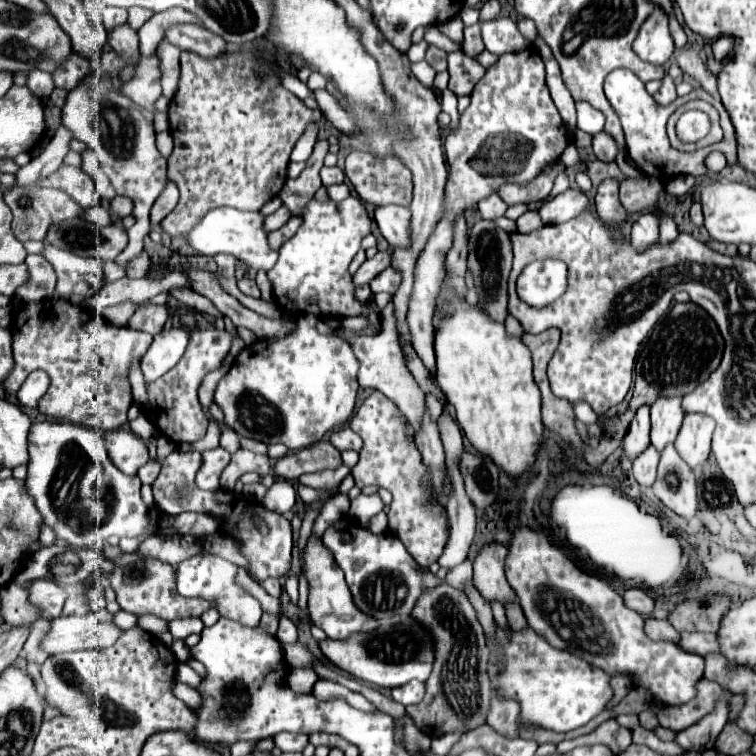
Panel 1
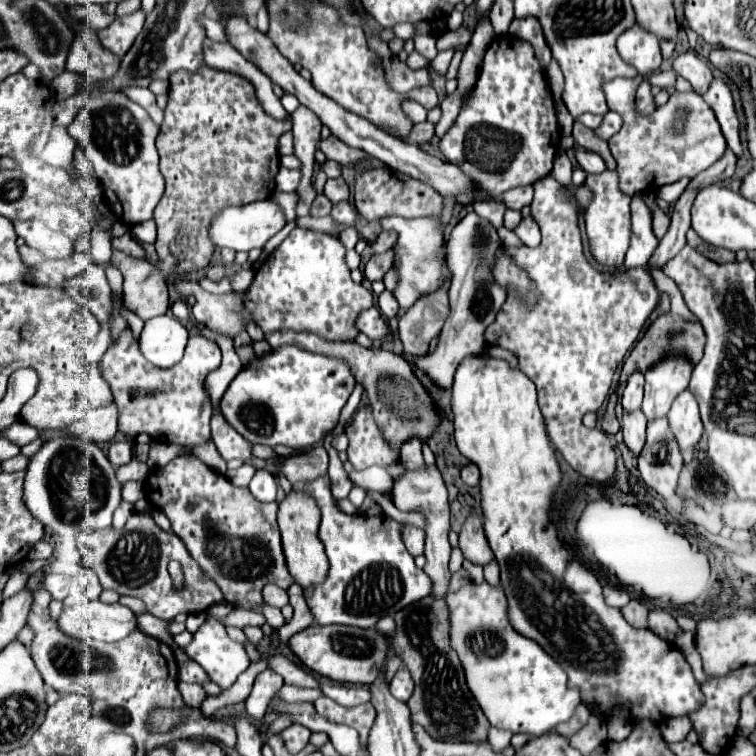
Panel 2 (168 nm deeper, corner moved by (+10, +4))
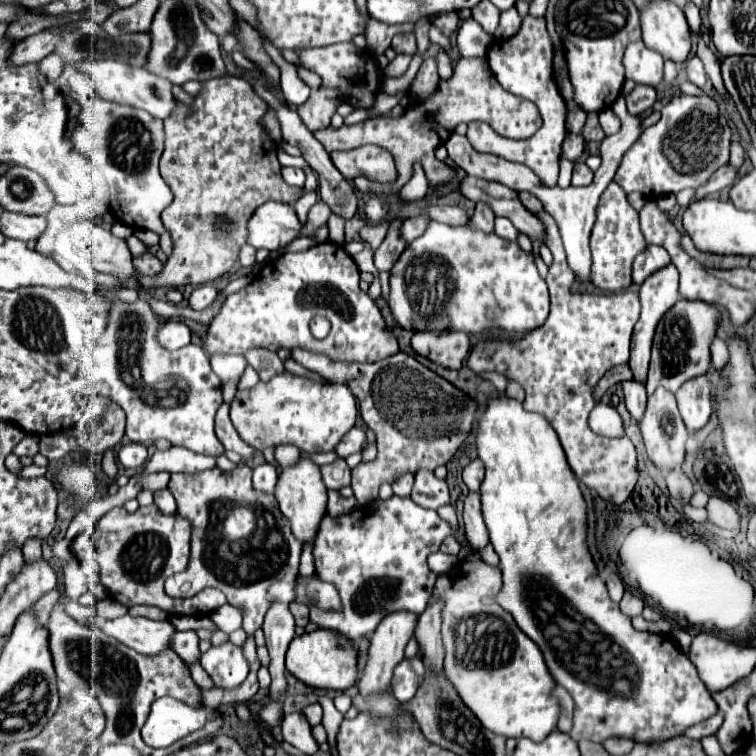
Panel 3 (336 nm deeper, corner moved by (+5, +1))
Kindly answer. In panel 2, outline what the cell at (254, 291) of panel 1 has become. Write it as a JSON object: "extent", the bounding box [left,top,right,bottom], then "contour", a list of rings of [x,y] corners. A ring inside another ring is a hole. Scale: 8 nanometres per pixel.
{"extent":[200,277,232,295],"contour":[[[224,277],[224,279],[220,279],[220,281],[200,279],[200,285],[202,285],[206,291],[214,293],[214,295],[224,295],[224,293],[230,293],[230,291],[232,291],[232,281],[230,281],[230,277]]]}

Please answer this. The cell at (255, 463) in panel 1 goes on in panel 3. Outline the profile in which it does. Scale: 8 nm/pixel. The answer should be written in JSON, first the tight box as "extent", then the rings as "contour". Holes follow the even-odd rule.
{"extent":[215,404,253,458],"contour":[[[221,404],[221,408],[217,410],[215,432],[217,432],[217,438],[221,440],[221,444],[225,446],[225,450],[235,450],[243,458],[249,458],[253,454],[253,448],[241,440],[241,436],[237,434],[237,430],[233,428],[233,424],[229,420],[229,404]]]}

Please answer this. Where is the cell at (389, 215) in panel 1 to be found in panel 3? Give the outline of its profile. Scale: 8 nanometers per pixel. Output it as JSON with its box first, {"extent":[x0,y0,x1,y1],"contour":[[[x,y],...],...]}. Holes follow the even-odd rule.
{"extent":[387,220,549,336],"contour":[[[433,220],[433,222],[429,222],[427,232],[425,232],[421,238],[417,238],[413,244],[409,244],[405,256],[407,256],[407,258],[413,258],[413,256],[417,258],[417,256],[423,254],[423,252],[427,252],[427,260],[397,260],[395,266],[391,268],[387,306],[389,306],[393,318],[397,320],[397,324],[399,324],[403,330],[415,330],[415,332],[427,330],[427,332],[435,332],[435,334],[443,334],[443,332],[451,330],[451,332],[465,332],[465,334],[469,334],[469,336],[491,334],[491,332],[497,332],[497,330],[499,330],[499,332],[507,332],[507,334],[511,334],[511,332],[525,334],[525,332],[529,332],[529,330],[539,328],[539,326],[547,320],[547,316],[549,316],[549,290],[547,290],[547,284],[545,284],[545,280],[539,276],[539,272],[537,272],[535,258],[533,258],[531,254],[525,254],[525,252],[517,246],[517,242],[509,242],[509,240],[505,240],[505,238],[499,238],[497,234],[485,234],[485,232],[475,230],[475,228],[469,228],[469,226],[465,226],[465,228],[453,228],[453,226],[449,226],[449,224],[441,224],[441,222],[435,222],[435,220]]]}

